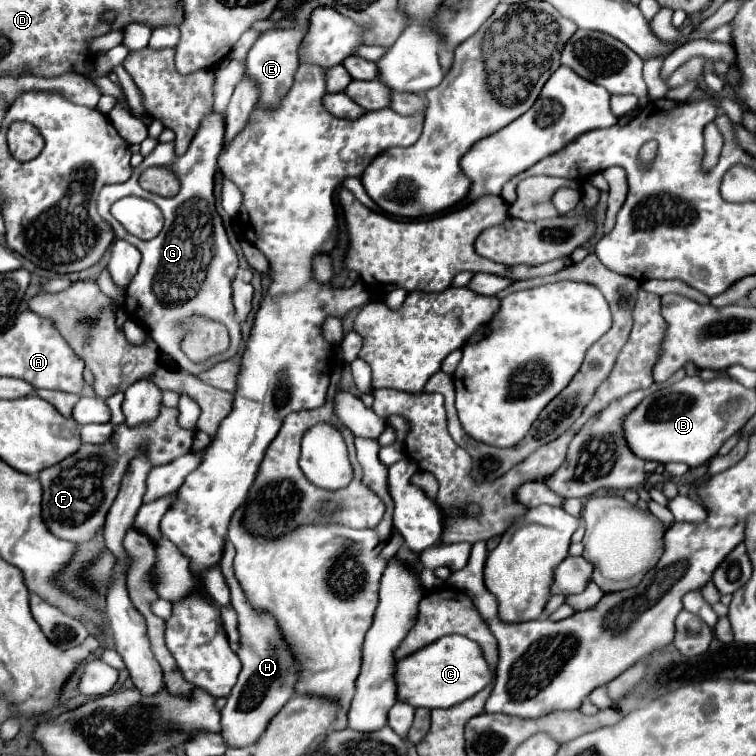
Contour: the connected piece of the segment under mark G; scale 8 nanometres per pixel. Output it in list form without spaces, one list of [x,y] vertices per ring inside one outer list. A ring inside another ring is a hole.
[[[217,113],[207,115],[185,155],[177,157],[173,153],[173,143],[159,143],[153,149],[153,153],[145,157],[143,163],[133,171],[133,177],[129,181],[121,185],[105,185],[97,197],[97,211],[107,223],[111,223],[117,239],[125,239],[133,243],[143,255],[139,271],[125,291],[127,297],[123,309],[127,311],[127,317],[137,325],[141,325],[153,337],[159,349],[169,353],[181,369],[193,375],[207,371],[219,361],[237,357],[241,345],[241,325],[233,307],[233,289],[231,289],[231,283],[237,277],[239,263],[237,263],[237,253],[233,251],[227,239],[221,217],[215,211],[215,199],[213,199],[213,179],[217,173],[217,157],[223,149],[223,133],[225,133],[223,117]],[[149,167],[173,169],[173,173],[181,183],[179,193],[175,197],[165,199],[141,189],[139,175]],[[127,195],[137,195],[153,201],[165,215],[163,231],[155,239],[141,241],[139,237],[127,233],[125,227],[113,219],[109,211],[111,205]],[[189,317],[205,317],[211,321],[225,323],[231,335],[231,347],[221,355],[207,359],[205,363],[189,361],[181,351],[181,341],[187,335],[187,327],[183,325],[183,321]]]

